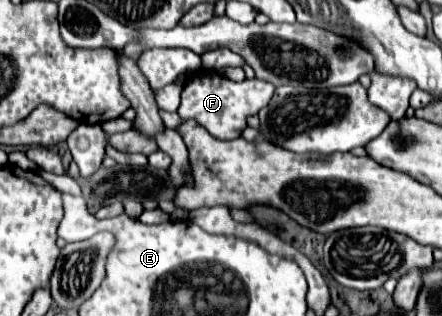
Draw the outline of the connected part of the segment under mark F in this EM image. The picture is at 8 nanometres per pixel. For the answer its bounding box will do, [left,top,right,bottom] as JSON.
[179,70,275,140]

